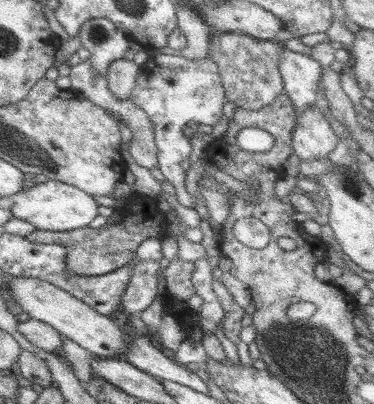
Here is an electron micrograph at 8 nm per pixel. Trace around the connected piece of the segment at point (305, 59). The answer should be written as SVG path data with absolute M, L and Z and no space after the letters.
M282 47L278 69L283 81L283 95L292 100L298 113L315 104L323 69L319 62L311 56Z

